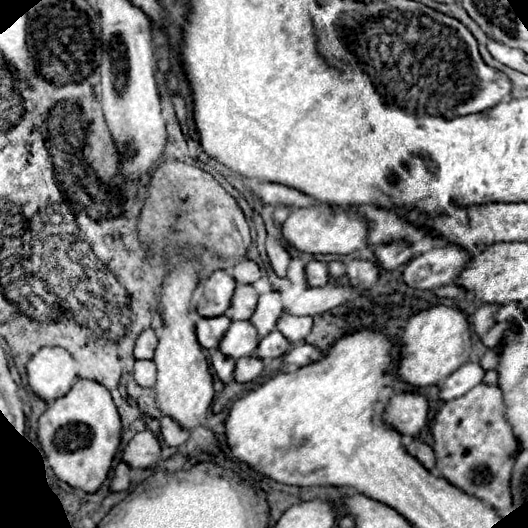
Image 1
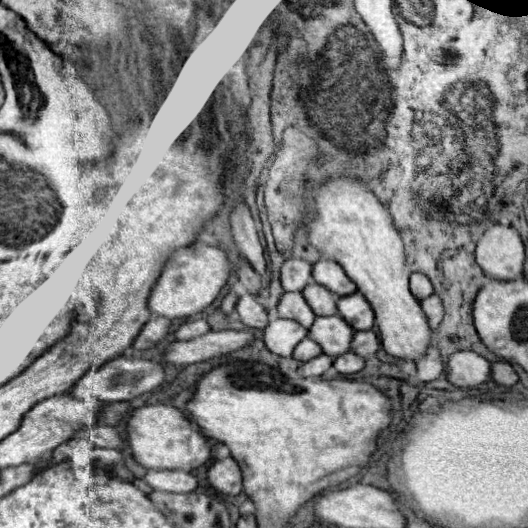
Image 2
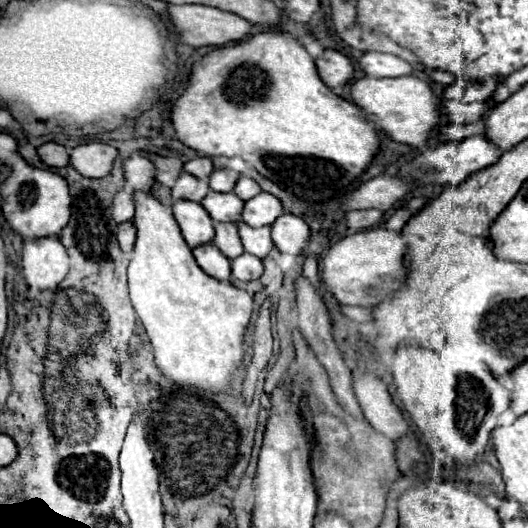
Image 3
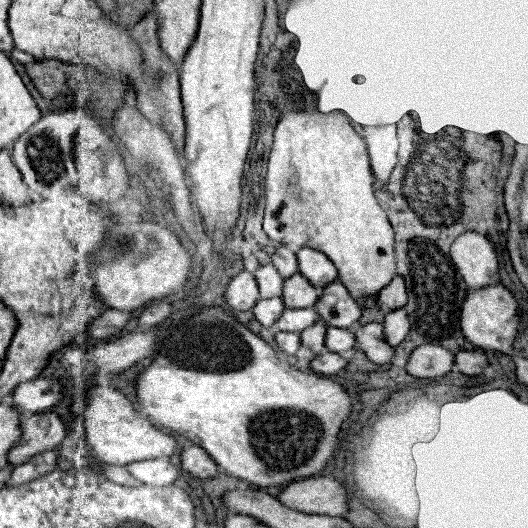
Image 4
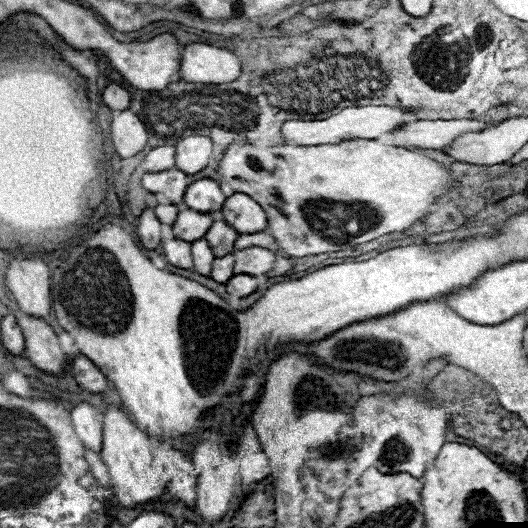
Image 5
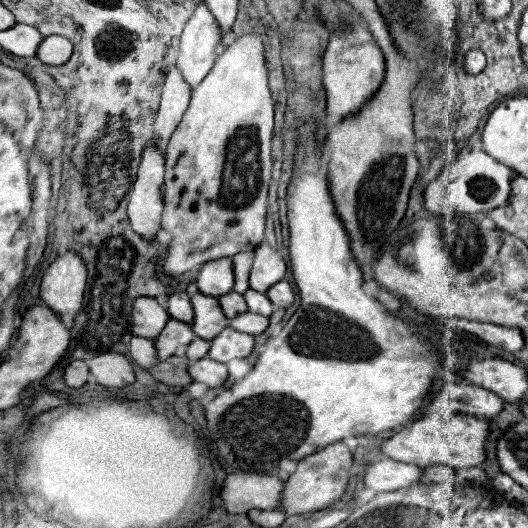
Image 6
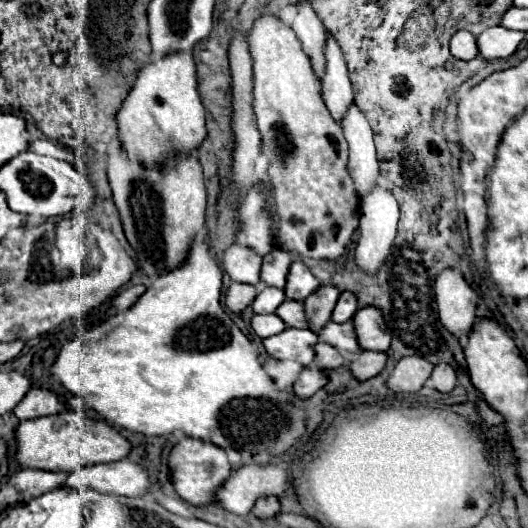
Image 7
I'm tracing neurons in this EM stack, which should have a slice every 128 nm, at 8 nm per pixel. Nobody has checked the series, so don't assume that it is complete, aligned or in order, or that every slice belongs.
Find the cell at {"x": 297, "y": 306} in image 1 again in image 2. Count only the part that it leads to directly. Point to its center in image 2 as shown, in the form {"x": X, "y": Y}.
{"x": 211, "y": 344}

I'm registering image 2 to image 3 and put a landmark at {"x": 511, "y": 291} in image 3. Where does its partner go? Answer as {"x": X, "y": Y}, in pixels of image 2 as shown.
{"x": 10, "y": 248}

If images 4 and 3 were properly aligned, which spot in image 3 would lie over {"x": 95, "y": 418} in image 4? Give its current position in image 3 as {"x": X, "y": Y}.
{"x": 440, "y": 121}

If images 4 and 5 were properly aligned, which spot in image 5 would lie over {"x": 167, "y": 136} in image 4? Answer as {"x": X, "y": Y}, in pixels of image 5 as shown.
{"x": 411, "y": 327}

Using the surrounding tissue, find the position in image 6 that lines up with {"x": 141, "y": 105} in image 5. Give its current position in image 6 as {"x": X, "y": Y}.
{"x": 80, "y": 346}

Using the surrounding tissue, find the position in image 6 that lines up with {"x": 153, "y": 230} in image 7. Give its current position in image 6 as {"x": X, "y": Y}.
{"x": 374, "y": 230}

